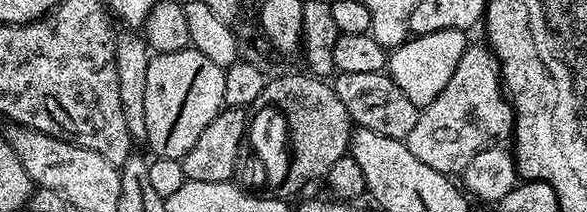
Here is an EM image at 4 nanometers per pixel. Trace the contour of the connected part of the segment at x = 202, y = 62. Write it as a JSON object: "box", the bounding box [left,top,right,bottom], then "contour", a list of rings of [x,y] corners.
{"box":[143,46,225,159],"contour":[[[187,46],[182,51],[163,51],[154,54],[147,65],[147,94],[143,97],[143,109],[147,109],[147,133],[144,142],[149,143],[158,159],[181,159],[199,141],[203,129],[215,121],[225,107],[223,101],[223,77],[225,72],[215,61],[203,57],[203,53]]]}

